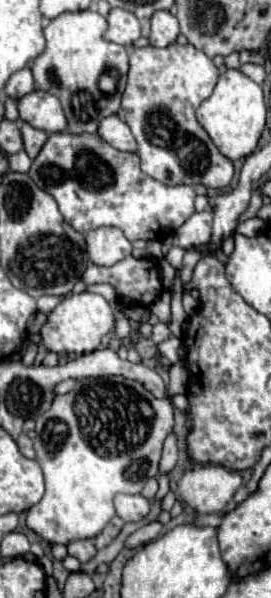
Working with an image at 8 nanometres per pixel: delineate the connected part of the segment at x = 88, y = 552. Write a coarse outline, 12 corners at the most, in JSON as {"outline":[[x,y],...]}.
{"outline":[[90,539],[68,543],[68,553],[80,563],[94,557],[96,547]]}

